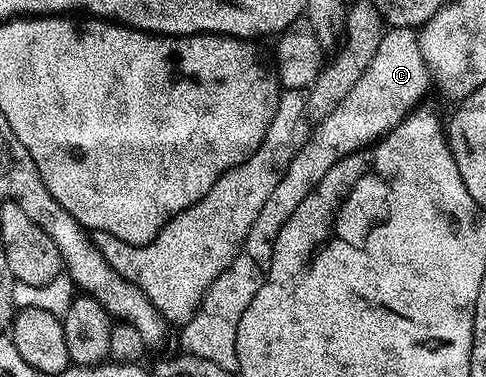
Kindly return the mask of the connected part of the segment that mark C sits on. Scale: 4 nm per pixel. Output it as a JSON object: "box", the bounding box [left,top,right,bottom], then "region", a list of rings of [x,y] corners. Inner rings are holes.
{"box":[242,31,430,271],"region":[[[412,31],[385,32],[362,79],[354,83],[350,95],[338,103],[335,111],[323,118],[317,124],[320,125],[317,129],[315,126],[311,130],[304,146],[294,155],[286,175],[282,175],[282,183],[270,191],[270,199],[266,199],[262,211],[258,211],[258,219],[254,219],[250,226],[242,252],[250,255],[250,259],[254,259],[260,269],[267,271],[270,259],[274,259],[274,239],[278,239],[278,231],[282,231],[286,219],[294,215],[298,203],[302,203],[302,199],[306,199],[306,195],[316,189],[317,183],[334,163],[349,157],[351,153],[357,153],[359,149],[375,145],[391,129],[398,127],[400,120],[423,102],[420,100],[428,89],[428,81],[430,70],[424,58],[421,38]]]}

